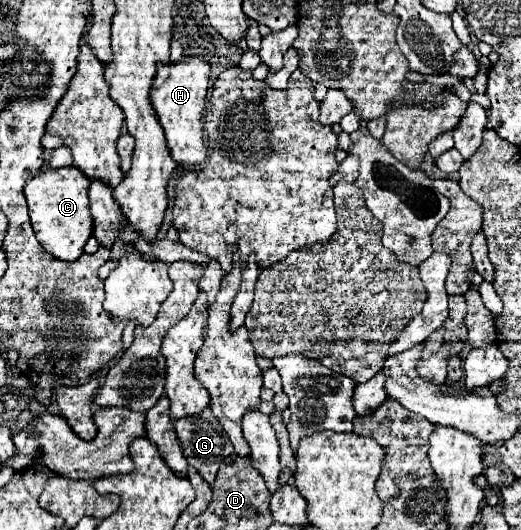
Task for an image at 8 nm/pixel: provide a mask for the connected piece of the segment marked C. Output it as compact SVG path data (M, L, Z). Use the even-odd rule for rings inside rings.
M47 168L25 184L25 198L29 206L29 218L37 240L57 260L73 262L83 254L85 242L93 234L93 218L89 212L89 186L91 180L77 172L77 168Z

